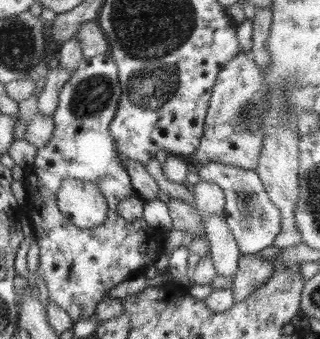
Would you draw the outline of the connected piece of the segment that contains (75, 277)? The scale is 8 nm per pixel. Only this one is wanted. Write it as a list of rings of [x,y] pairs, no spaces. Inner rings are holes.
[[[110,51],[97,56],[86,57],[72,72],[64,88],[59,92],[57,110],[53,112],[53,136],[47,144],[36,150],[33,163],[24,167],[24,188],[27,201],[22,207],[22,218],[39,245],[40,265],[35,272],[43,278],[48,288],[48,296],[71,315],[73,322],[87,320],[96,314],[96,305],[108,296],[112,287],[144,275],[151,264],[164,252],[165,234],[157,227],[151,227],[143,221],[129,223],[117,214],[117,205],[125,198],[136,195],[129,173],[115,146],[115,138],[109,132],[109,125],[115,117],[121,88],[118,80],[117,63]],[[65,178],[89,181],[95,184],[99,195],[108,204],[108,219],[95,228],[79,228],[73,225],[57,206],[57,192]]]

